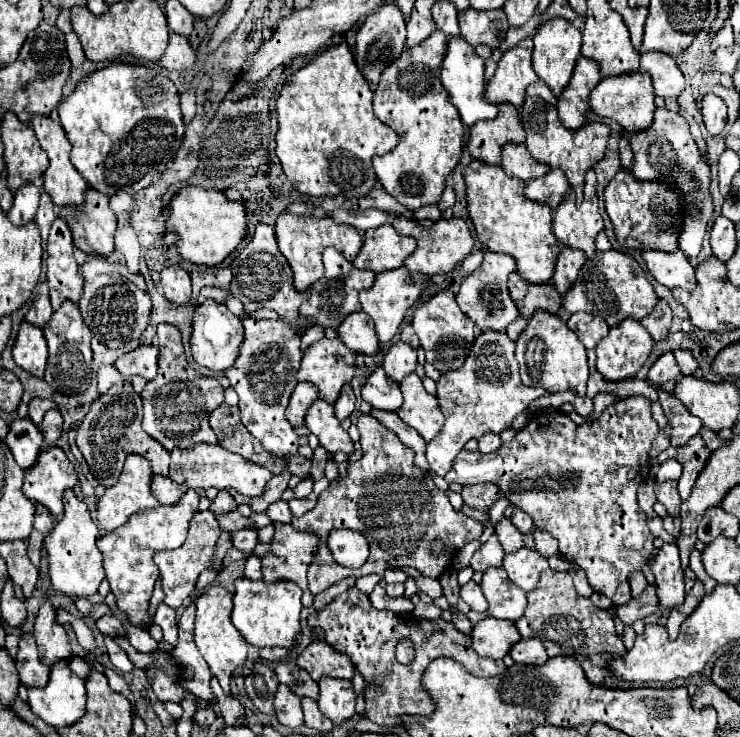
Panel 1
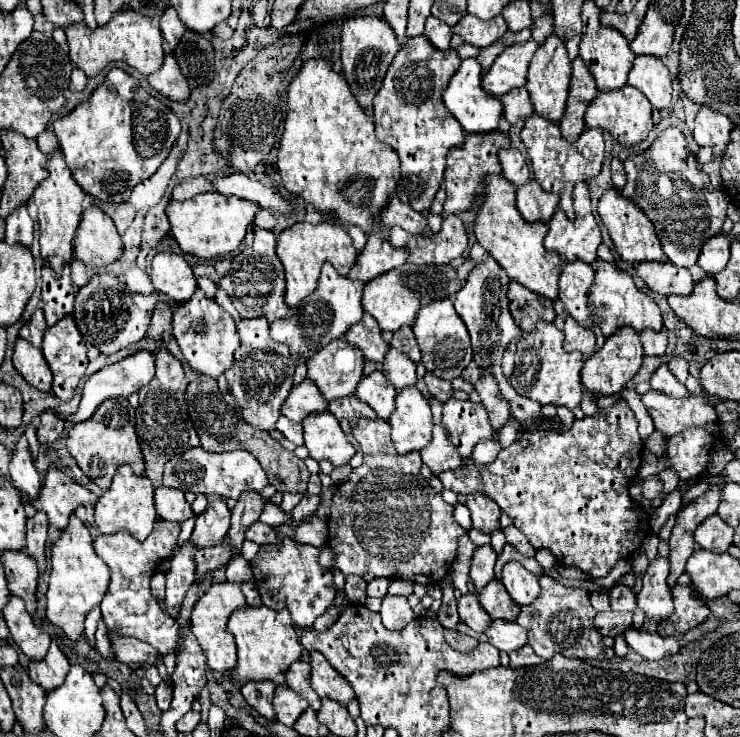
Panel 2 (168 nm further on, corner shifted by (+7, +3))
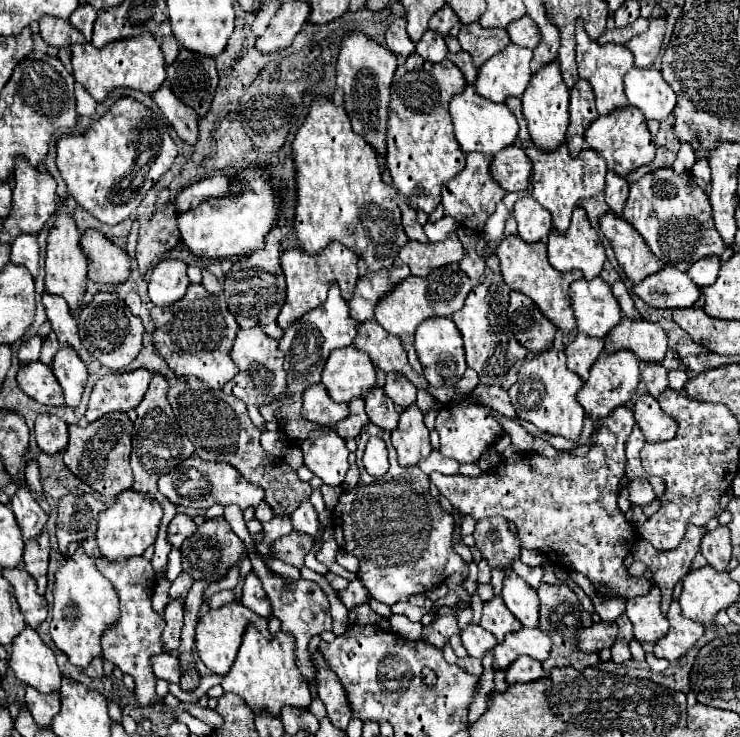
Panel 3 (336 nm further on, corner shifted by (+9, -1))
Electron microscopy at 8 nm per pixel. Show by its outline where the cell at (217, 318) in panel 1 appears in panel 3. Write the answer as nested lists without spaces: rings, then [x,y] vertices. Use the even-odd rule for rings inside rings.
[[[191,283],[183,299],[171,307],[153,307],[149,315],[155,327],[151,333],[151,345],[175,375],[195,375],[213,389],[221,389],[235,377],[237,365],[229,353],[239,325],[219,295],[209,293],[203,285]]]

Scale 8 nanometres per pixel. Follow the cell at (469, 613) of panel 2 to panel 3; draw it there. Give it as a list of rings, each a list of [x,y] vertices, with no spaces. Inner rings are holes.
[[[469,625],[463,633],[461,633],[461,641],[463,641],[463,647],[467,649],[469,657],[475,657],[475,659],[483,659],[483,655],[487,651],[493,651],[493,647],[497,645],[497,639],[493,635],[489,635],[489,631],[481,629],[479,625]]]

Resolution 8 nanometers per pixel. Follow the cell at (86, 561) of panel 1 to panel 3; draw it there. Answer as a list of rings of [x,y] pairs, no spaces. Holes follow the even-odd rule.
[[[81,547],[71,557],[67,557],[55,573],[53,597],[55,605],[51,619],[51,639],[75,667],[87,669],[93,659],[103,657],[101,635],[119,619],[119,597],[109,579],[97,571],[93,557],[89,557]]]

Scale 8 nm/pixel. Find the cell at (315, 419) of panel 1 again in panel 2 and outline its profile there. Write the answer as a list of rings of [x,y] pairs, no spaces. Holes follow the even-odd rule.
[[[329,411],[307,415],[307,419],[303,419],[303,429],[309,457],[317,461],[329,459],[333,465],[345,465],[355,455],[339,421]]]

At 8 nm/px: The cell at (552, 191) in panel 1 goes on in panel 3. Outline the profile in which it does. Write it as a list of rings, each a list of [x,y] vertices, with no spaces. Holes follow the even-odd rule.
[[[523,197],[515,203],[513,215],[519,225],[519,237],[527,243],[543,241],[543,237],[549,235],[553,229],[551,215],[547,209],[543,209],[539,203],[535,203],[533,197]]]

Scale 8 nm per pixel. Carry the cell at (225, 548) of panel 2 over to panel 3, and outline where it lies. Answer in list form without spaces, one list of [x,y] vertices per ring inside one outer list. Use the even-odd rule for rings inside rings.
[[[181,573],[181,575],[173,581],[173,585],[169,587],[169,603],[171,603],[171,599],[177,599],[177,597],[183,597],[183,599],[185,599],[187,591],[191,589],[191,585],[193,585],[193,579],[191,579],[187,573]]]

